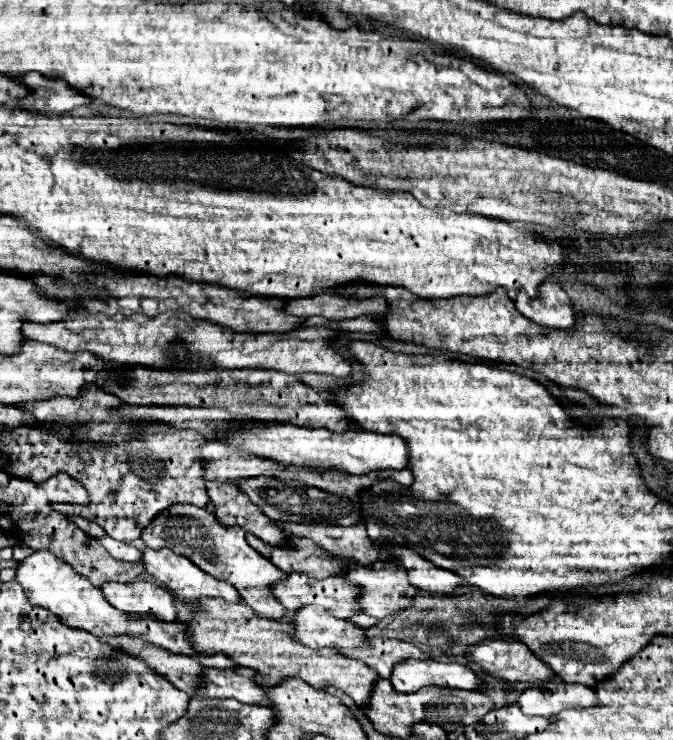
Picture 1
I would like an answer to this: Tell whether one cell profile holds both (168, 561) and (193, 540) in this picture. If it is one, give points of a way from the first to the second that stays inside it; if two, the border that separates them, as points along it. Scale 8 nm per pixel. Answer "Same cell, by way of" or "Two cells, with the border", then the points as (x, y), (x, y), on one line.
Two cells, with the border (147, 547), (152, 549), (171, 548), (178, 555), (186, 556), (189, 560), (192, 560), (207, 574), (211, 574), (211, 576), (219, 580), (229, 582)

